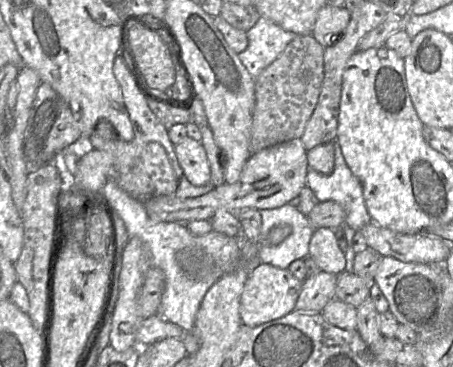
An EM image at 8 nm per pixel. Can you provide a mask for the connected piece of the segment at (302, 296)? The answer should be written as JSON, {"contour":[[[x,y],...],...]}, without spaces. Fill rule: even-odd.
{"contour":[[[320,270],[302,281],[295,310],[320,313],[329,301],[336,298],[337,275]]]}

